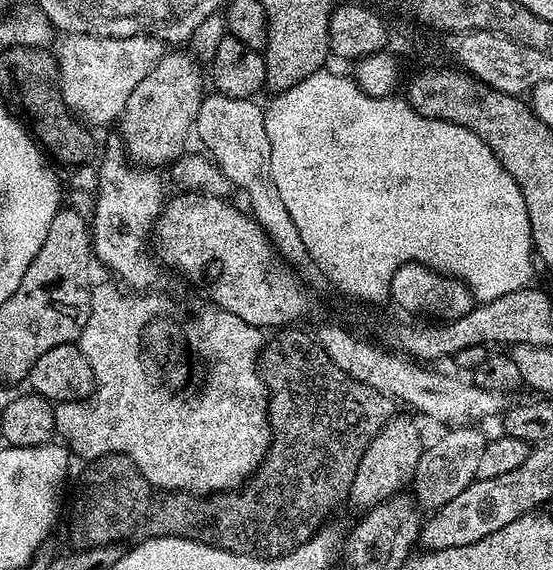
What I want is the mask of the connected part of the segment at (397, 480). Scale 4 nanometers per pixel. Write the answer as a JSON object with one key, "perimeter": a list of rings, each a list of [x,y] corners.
{"perimeter":[[[392,415],[390,422],[369,442],[369,450],[361,454],[357,474],[353,474],[349,504],[358,510],[366,510],[400,495],[415,477],[417,462],[421,458],[425,440],[419,437],[419,428],[407,416]]]}

